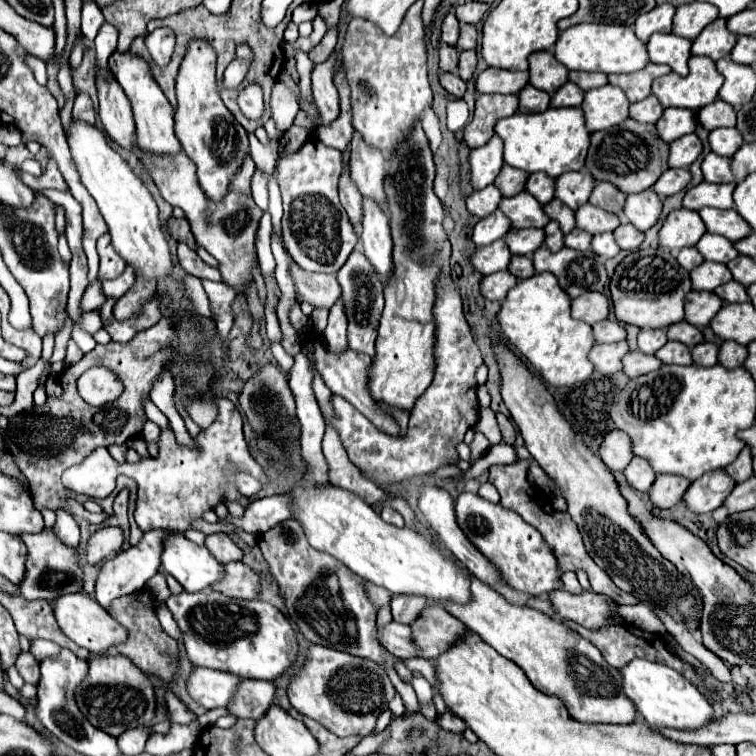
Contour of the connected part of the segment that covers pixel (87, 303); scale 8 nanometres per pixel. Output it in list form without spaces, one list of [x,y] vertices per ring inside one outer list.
[[[97,279],[97,283],[93,283],[93,285],[89,285],[87,287],[87,291],[85,291],[85,295],[83,295],[83,301],[81,301],[83,305],[81,305],[81,309],[83,311],[93,311],[95,307],[101,307],[103,303],[105,303],[105,297],[101,295],[101,285],[99,285],[99,279]]]

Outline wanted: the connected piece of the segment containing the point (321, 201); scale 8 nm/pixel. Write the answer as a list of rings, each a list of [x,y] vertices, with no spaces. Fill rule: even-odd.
[[[311,137],[297,153],[281,159],[277,163],[277,171],[279,171],[279,187],[281,187],[281,195],[283,195],[283,245],[287,249],[287,253],[293,257],[293,261],[309,271],[309,273],[337,273],[349,253],[353,251],[355,243],[357,243],[357,235],[353,231],[353,225],[349,223],[349,217],[345,215],[345,209],[339,203],[339,193],[337,193],[337,185],[339,185],[339,177],[343,173],[343,153],[323,145],[319,139]]]

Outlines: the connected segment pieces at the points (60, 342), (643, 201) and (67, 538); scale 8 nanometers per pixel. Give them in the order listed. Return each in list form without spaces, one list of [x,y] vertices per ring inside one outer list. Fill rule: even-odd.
[[[67,315],[63,329],[55,335],[55,345],[57,345],[57,349],[63,349],[63,347],[67,345],[67,341],[69,341],[69,337],[71,337],[71,319],[69,319],[69,315]]]
[[[645,189],[641,193],[627,195],[623,211],[639,231],[647,231],[657,223],[661,215],[661,199],[653,189]]]
[[[59,509],[57,511],[57,523],[53,527],[53,531],[57,533],[57,537],[65,543],[75,547],[79,543],[79,525],[75,523],[74,517],[71,517],[67,511]]]

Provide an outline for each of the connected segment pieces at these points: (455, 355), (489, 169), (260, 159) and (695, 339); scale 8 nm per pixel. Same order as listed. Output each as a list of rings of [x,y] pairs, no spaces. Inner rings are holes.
[[[441,273],[437,279],[437,301],[433,305],[433,319],[437,327],[435,377],[427,391],[421,395],[421,399],[417,399],[415,407],[411,409],[409,429],[405,437],[391,437],[379,431],[351,403],[337,395],[331,397],[335,409],[333,425],[339,431],[339,437],[351,463],[355,463],[363,471],[363,475],[373,477],[381,485],[399,483],[413,475],[435,473],[441,467],[455,465],[459,461],[457,445],[463,441],[467,429],[471,429],[479,421],[475,371],[479,365],[483,365],[483,357],[465,321],[461,297],[459,293],[455,293],[451,275]]]
[[[493,135],[483,147],[473,149],[469,155],[471,163],[471,185],[483,189],[491,185],[497,173],[503,167],[503,141],[499,135]]]
[[[269,119],[265,125],[263,125],[271,137],[271,145],[261,145],[259,139],[254,133],[248,134],[249,148],[251,157],[255,161],[255,165],[259,169],[263,169],[269,177],[271,177],[271,171],[275,167],[275,159],[277,159],[277,147],[279,147],[279,139],[277,139],[277,131],[275,131],[275,123]]]
[[[679,321],[679,323],[671,325],[667,329],[667,337],[669,337],[669,341],[681,341],[681,343],[685,343],[689,347],[695,347],[697,343],[703,341],[703,333],[697,327],[693,327],[691,323],[687,323],[687,321]]]

